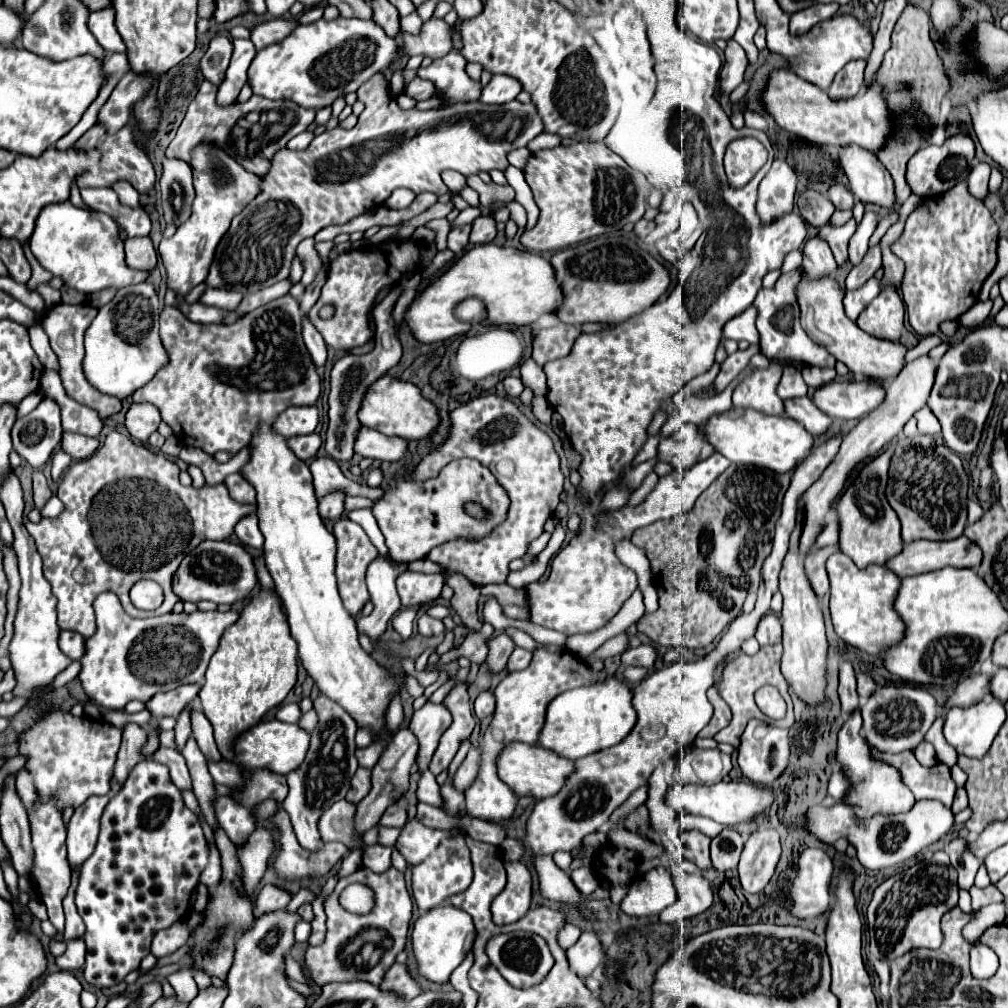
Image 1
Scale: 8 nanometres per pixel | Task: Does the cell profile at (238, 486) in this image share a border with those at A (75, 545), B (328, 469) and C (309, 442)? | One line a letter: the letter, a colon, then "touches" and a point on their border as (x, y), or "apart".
A: touches (233, 497)
B: apart
C: apart

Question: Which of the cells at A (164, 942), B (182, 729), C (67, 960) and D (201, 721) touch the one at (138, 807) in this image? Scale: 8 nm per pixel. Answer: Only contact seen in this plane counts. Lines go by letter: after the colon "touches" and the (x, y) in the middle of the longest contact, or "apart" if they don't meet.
A: touches (164, 928)
B: apart
C: touches (85, 950)
D: apart

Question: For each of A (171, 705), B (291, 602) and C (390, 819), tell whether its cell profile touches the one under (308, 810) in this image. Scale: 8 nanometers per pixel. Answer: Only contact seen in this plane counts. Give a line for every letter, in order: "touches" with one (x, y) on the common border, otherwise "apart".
A: apart
B: touches (341, 706)
C: apart

